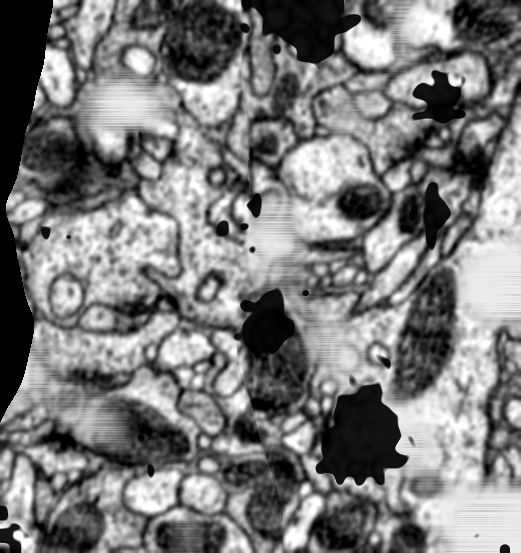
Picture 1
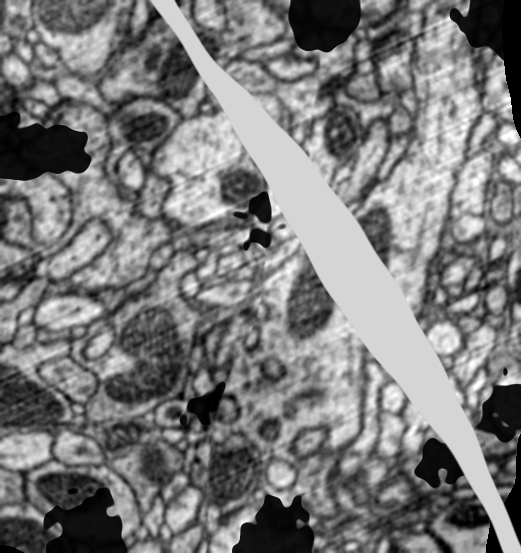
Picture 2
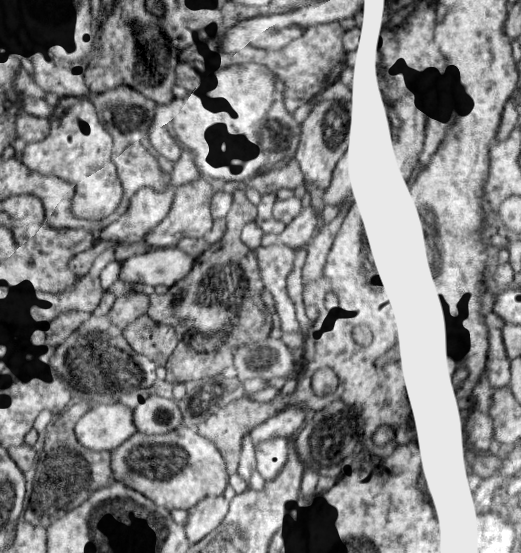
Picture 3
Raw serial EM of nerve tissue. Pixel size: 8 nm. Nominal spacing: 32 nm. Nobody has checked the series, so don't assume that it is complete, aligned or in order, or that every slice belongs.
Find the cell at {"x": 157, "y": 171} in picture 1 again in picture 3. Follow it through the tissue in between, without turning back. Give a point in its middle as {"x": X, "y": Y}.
{"x": 31, "y": 130}

